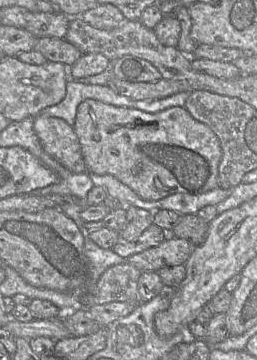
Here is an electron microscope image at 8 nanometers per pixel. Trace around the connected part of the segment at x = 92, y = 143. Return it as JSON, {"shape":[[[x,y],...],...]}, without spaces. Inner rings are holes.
{"shape":[[[86,99],[78,105],[73,129],[88,173],[112,175],[145,200],[177,193],[198,195],[219,187],[219,139],[184,107],[148,113]]]}

